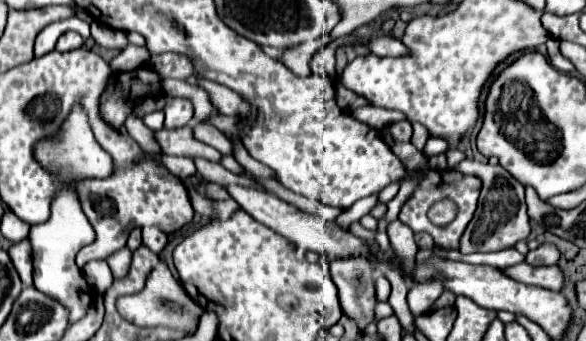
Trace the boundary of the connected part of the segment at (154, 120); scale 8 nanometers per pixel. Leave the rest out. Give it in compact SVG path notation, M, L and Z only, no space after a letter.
M151 112L151 114L145 114L143 118L143 124L151 130L161 130L163 128L163 112Z

